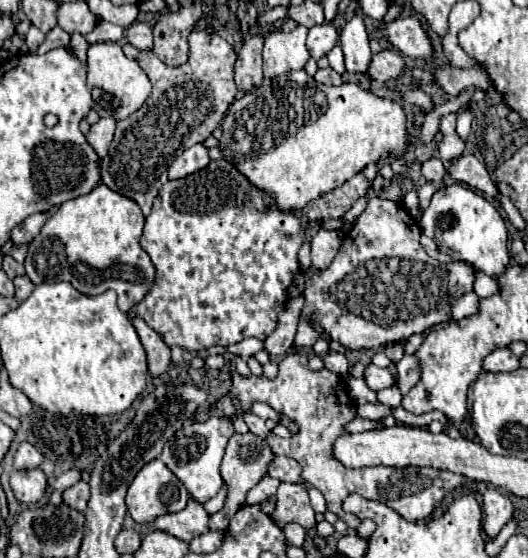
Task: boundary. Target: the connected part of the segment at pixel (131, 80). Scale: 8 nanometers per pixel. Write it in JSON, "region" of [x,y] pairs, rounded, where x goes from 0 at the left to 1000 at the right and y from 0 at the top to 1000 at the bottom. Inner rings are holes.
{"region":[[[195,75],[169,82],[165,108],[165,154],[176,168],[176,194],[188,208],[210,208],[233,215],[244,204],[259,201],[286,168],[286,147],[259,108],[248,108],[233,97],[222,75]]]}

